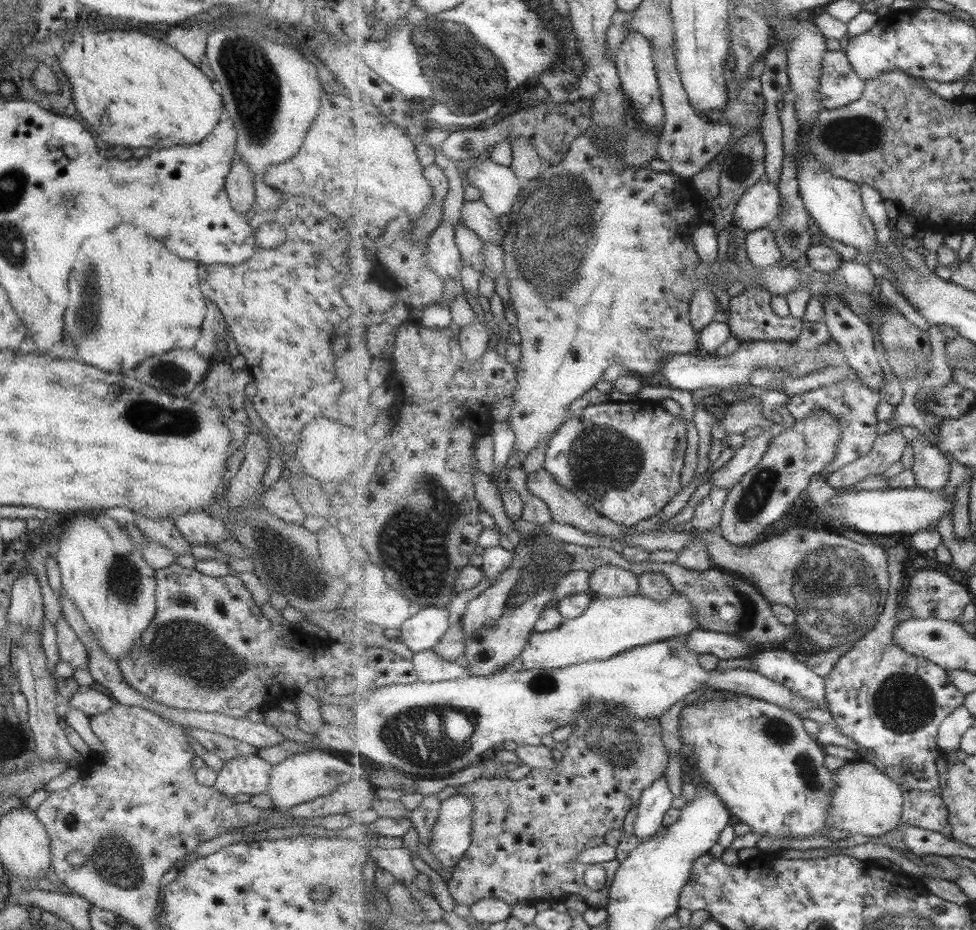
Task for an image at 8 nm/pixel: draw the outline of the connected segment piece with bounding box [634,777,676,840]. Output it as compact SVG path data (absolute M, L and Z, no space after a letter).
M666 777L645 790L639 815L634 823L634 834L644 840L654 836L666 824L666 816L674 808L674 800L676 796Z

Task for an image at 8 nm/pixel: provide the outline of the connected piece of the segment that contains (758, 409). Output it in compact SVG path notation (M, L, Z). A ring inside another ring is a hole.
M750 399L737 401L729 408L729 415L725 420L725 427L731 434L746 434L750 428L763 427L766 421L762 401Z

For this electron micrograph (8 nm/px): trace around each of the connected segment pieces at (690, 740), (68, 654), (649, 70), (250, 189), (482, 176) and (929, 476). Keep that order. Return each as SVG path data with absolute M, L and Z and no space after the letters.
M724 691L724 695L707 701L701 701L701 699L682 710L680 714L680 740L683 744L685 742L684 745L687 744L687 748L693 746L693 754L697 754L697 766L700 766L701 776L718 791L732 814L736 815L741 822L753 826L756 832L761 834L766 832L768 836L774 835L778 838L783 838L783 835L808 838L808 836L820 835L818 832L822 832L824 828L836 829L833 828L833 822L829 822L831 817L829 816L829 811L834 806L834 800L836 800L834 799L834 793L837 788L836 774L826 768L827 752L824 749L825 746L815 736L808 734L806 728L804 728L804 719L800 715L777 703L730 691L728 694Z
M61 616L57 620L55 628L61 659L68 662L74 670L88 669L86 647L82 644L74 629L68 624L68 621Z
M632 31L627 34L628 38L622 44L621 51L617 54L617 62L620 75L623 81L623 88L626 90L639 120L646 126L654 129L663 129L668 122L666 121L666 106L663 101L663 92L657 72L657 63L655 60L655 50L653 43L646 38L645 34Z
M236 152L225 180L229 202L236 212L248 214L255 206L254 177L255 174Z
M492 159L469 168L467 178L470 178L470 182L466 185L480 188L483 201L499 217L510 214L525 185L511 165L496 164Z
M920 436L910 442L915 455L914 471L920 487L942 490L949 486L953 466L940 447L934 446L928 437Z

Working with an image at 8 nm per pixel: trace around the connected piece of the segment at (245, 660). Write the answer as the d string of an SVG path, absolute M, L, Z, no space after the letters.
M172 564L168 568L155 570L156 588L156 614L142 632L139 641L129 650L129 653L120 658L117 662L118 669L124 680L133 686L143 696L150 697L152 701L159 704L171 706L175 709L197 710L211 713L226 714L227 717L246 717L251 708L266 711L268 708L278 708L278 704L286 698L292 699L297 692L306 693L317 698L322 704L347 705L353 702L356 697L366 696L378 687L397 685L404 683L413 683L420 681L420 674L415 668L415 662L406 660L401 655L396 654L392 650L385 648L376 638L364 634L355 634L351 636L343 636L337 634L331 640L320 638L316 634L308 633L299 629L298 632L288 629L288 627L276 623L272 623L261 611L261 607L256 605L252 598L252 594L247 590L245 584L238 575L226 576L208 576L202 574L196 569L182 568L178 564Z

